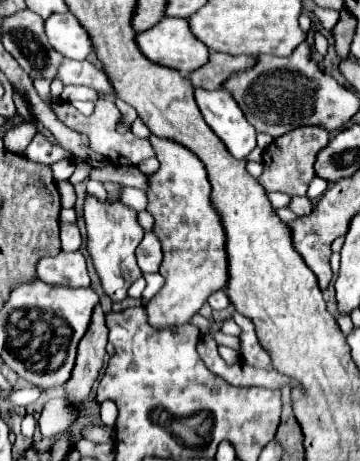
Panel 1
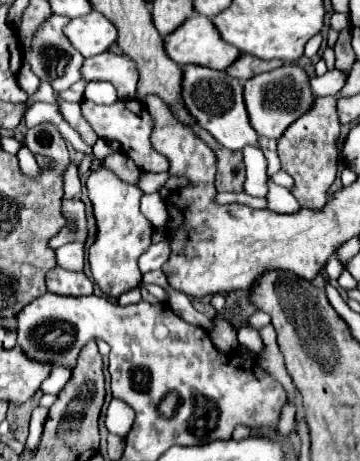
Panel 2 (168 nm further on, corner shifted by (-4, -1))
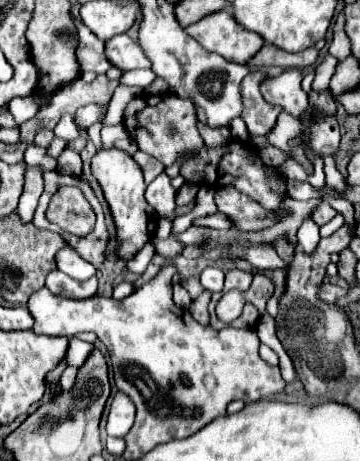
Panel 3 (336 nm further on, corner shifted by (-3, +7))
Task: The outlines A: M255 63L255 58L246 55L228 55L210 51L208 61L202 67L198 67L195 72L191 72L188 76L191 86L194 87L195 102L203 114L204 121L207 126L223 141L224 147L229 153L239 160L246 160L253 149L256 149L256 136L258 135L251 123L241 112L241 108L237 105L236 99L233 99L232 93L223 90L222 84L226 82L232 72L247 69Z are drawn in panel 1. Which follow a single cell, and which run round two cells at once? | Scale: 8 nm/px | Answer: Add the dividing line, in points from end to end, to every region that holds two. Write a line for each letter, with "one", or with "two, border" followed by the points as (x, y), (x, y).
A: two, border (221, 88), (217, 87), (207, 90), (200, 87), (194, 89)

